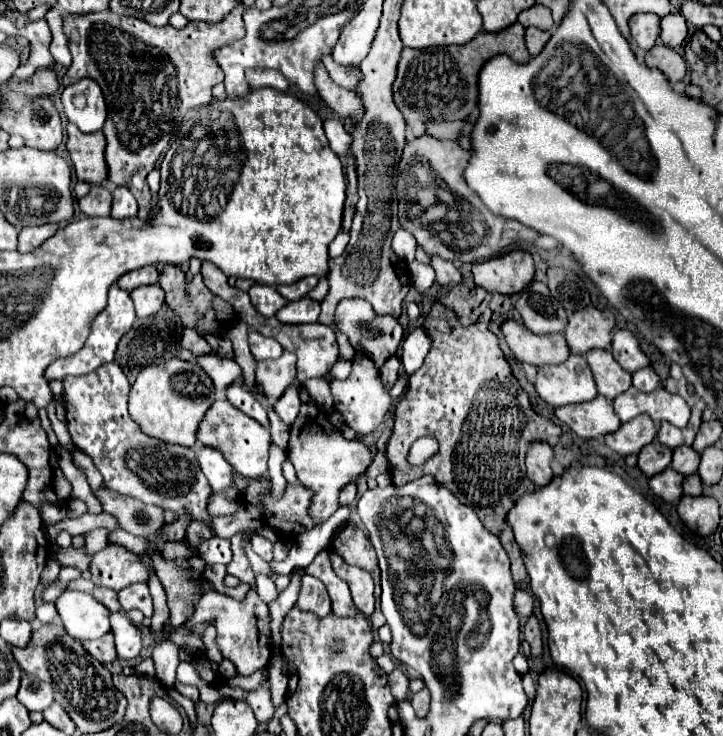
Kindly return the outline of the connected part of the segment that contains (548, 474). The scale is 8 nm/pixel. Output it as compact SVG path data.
M535 442L527 450L527 476L531 476L537 488L543 488L553 480L551 460L553 460L553 448L545 442Z

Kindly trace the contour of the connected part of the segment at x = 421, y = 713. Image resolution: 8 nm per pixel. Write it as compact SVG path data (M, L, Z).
M423 688L421 692L417 692L411 698L411 706L415 708L415 712L417 712L419 718L425 718L427 716L427 710L429 710L429 690Z

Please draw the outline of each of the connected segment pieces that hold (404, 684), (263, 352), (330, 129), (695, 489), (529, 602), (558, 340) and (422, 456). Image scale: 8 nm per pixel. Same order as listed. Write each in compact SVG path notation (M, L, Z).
M395 668L391 674L389 674L389 684L391 684L391 692L393 696L403 702L409 698L409 678L405 675L403 670Z
M249 328L249 346L251 346L251 352L253 352L255 360L279 358L283 354L283 348L275 340L271 340L267 336L261 336L253 328Z
M329 118L329 120L323 122L323 126L325 126L327 138L329 138L329 142L331 142L331 148L333 148L339 156L345 156L349 144L351 144L351 140L349 140L349 132L343 128L341 120Z
M691 474L685 478L683 482L683 492L689 494L689 496L701 496L701 490L703 490L703 484L701 484L701 478L699 474Z
M521 592L521 594L515 594L515 610L529 618L533 614L533 596L527 594L527 592Z
M507 320L501 332L513 352L521 362L539 364L561 364L569 356L569 348L563 334L533 334L517 320Z
M424 436L417 439L411 446L408 461L411 466L425 464L438 451L438 442L433 436Z

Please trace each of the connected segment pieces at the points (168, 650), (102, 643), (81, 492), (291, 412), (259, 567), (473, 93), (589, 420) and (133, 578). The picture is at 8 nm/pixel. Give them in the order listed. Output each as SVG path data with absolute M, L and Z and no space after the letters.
M169 638L157 640L155 650L153 650L153 660L155 660L157 678L163 684L167 684L169 688L173 688L175 670L177 670L177 664L179 664L179 646L173 644Z
M109 632L107 636L99 638L99 640L83 640L81 642L83 648L95 658L99 660L101 664L107 664L107 662L113 662L117 658L117 652L115 652L115 644L113 644L113 634Z
M59 444L55 452L57 452L57 456L59 456L59 466L63 468L63 474L67 476L67 480L69 480L71 486L73 486L75 498L81 498L81 500L87 504L87 508L89 508L91 514L99 514L99 512L101 512L101 504L95 500L93 490L91 490L91 486L87 484L87 478L73 466L71 456L69 456L69 450L65 450L65 446Z
M297 386L287 388L287 392L275 402L275 412L281 416L283 422L293 424L297 414L299 414L299 406L301 406L301 398L299 398L299 390Z
M245 541L244 550L253 568L253 572L256 576L258 574L265 574L269 576L269 578L272 578L273 580L275 579L275 576L271 574L271 568L269 566L269 563L265 562L260 556L258 556L252 550L251 544L249 541Z
M517 22L511 28L505 28L499 34L479 32L475 40L465 46L441 46L441 48L425 48L413 50L405 48L397 68L397 80L393 84L393 96L399 112L407 120L411 134L421 138L427 134L427 122L455 122L465 120L475 108L479 100L479 70L487 60L499 54L507 54L513 62L525 64L531 60L525 40L525 28Z
M597 396L595 400L583 404L561 406L555 410L555 416L585 440L605 436L621 426L613 404L603 396Z
M119 546L119 550L105 550L105 556L98 552L89 566L93 574L93 582L97 586L105 586L111 590L121 590L135 582L149 582L153 568L147 568L141 558L127 548Z

